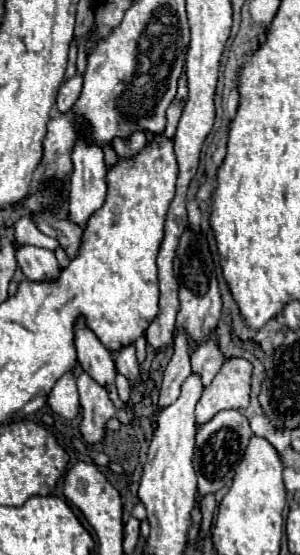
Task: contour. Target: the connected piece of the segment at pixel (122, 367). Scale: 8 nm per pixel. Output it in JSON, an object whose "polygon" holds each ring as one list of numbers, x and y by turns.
{"polygon":[[128,346,120,350,118,354,118,370,122,372,129,382,136,382,140,379,140,366,136,360,136,351,134,346]]}

